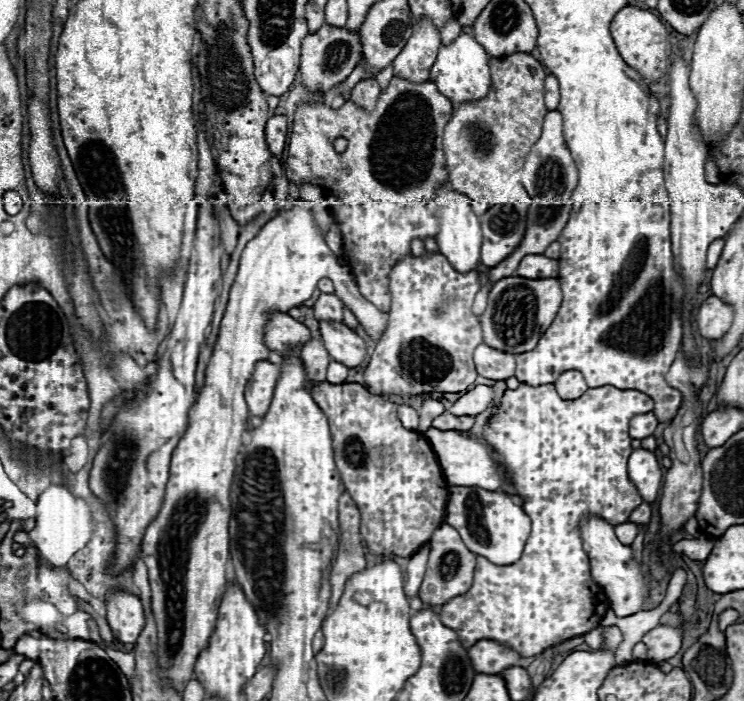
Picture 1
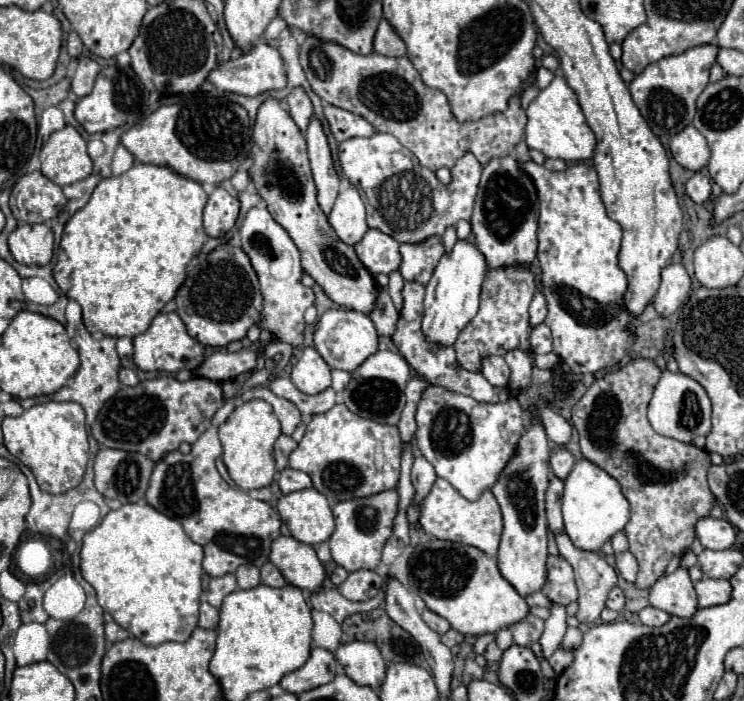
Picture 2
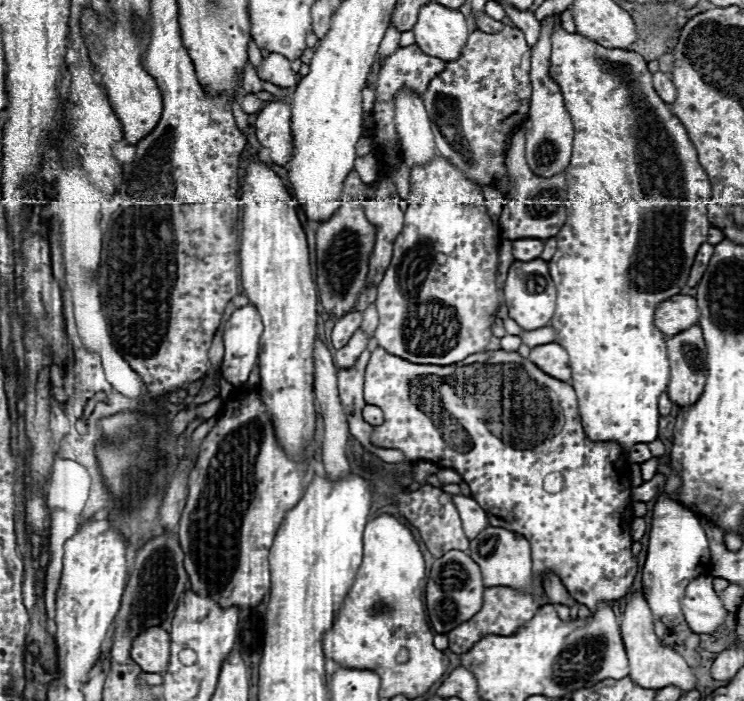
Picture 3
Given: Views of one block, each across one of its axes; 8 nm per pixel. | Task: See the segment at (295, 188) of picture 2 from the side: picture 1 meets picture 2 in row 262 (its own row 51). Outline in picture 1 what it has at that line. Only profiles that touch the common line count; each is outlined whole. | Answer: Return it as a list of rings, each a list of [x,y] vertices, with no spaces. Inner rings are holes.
[[[322,26],[316,34],[308,34],[302,40],[302,62],[300,62],[300,72],[302,72],[302,84],[314,92],[326,92],[328,88],[344,82],[350,72],[360,64],[362,60],[362,42],[358,30],[346,30],[346,28],[336,28],[336,26]]]

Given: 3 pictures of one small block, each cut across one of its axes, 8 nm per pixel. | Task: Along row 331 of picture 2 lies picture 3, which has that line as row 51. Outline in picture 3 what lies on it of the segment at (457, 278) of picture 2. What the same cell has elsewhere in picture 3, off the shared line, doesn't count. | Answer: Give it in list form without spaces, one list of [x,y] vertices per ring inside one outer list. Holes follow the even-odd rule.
[[[430,2],[420,8],[418,22],[414,24],[416,44],[424,54],[452,62],[458,58],[470,36],[468,20],[458,12]]]

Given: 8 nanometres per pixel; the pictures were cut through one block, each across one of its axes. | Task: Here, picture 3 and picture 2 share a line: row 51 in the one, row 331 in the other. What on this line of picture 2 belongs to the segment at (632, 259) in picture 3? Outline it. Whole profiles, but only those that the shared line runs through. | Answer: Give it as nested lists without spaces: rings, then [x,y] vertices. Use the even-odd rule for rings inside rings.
[[[532,160],[520,162],[520,168],[534,180],[538,200],[540,200],[540,220],[538,220],[538,262],[542,270],[542,292],[548,302],[548,316],[544,324],[552,330],[554,352],[572,372],[598,372],[610,368],[622,360],[628,352],[634,336],[628,330],[628,312],[624,308],[622,296],[626,292],[626,276],[618,268],[618,250],[622,228],[608,218],[598,186],[598,174],[594,166],[574,164],[564,172],[550,172]]]

